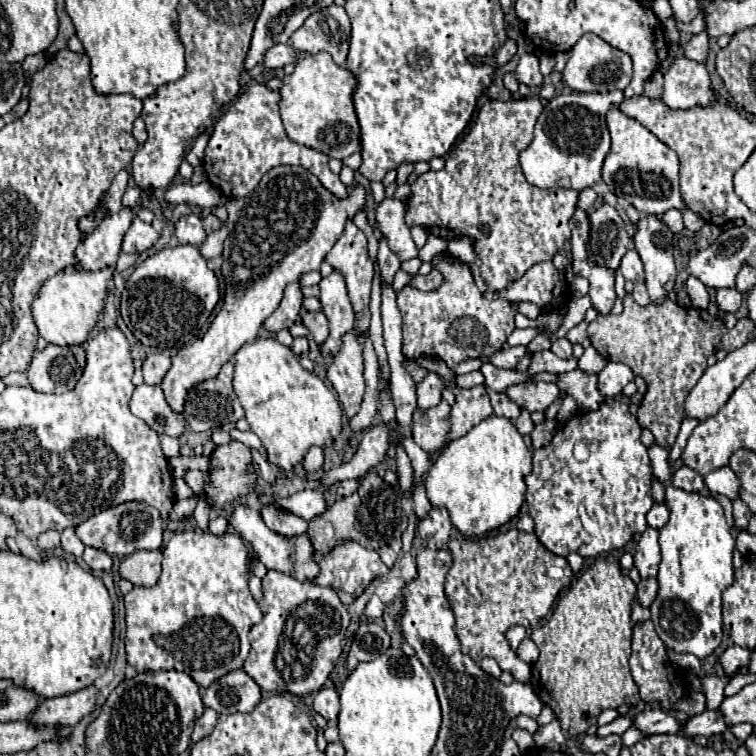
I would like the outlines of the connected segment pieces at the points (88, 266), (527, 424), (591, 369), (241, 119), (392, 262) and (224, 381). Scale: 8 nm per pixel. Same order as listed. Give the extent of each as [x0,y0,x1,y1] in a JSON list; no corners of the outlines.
[[76,208,134,270],[516,408,534,436],[578,346,608,374],[204,84,348,198],[378,236,400,282],[184,362,244,432]]

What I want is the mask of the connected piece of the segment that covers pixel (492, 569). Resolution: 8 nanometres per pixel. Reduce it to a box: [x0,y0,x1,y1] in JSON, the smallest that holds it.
[446,528,574,682]

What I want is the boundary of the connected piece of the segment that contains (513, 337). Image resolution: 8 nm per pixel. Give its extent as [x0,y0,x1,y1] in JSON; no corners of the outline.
[502,328,541,350]

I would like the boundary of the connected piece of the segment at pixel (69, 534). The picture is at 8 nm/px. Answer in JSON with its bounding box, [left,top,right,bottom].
[62,528,84,558]

